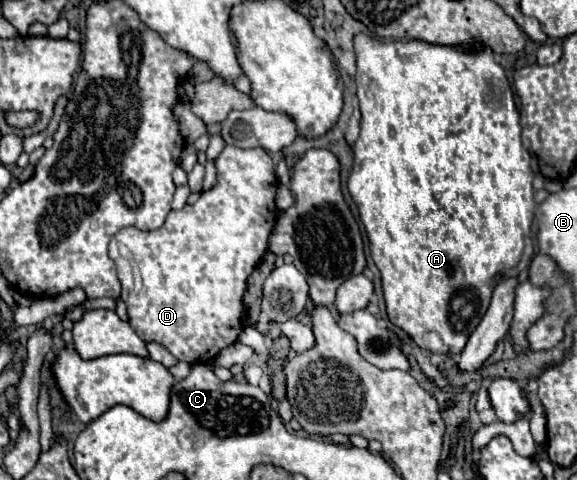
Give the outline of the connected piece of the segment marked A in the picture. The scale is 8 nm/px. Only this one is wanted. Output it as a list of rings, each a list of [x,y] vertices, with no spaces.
[[[359,34],[355,36],[355,52],[357,52],[357,98],[361,108],[361,134],[355,142],[355,160],[353,170],[347,180],[347,188],[353,200],[359,206],[361,220],[367,230],[369,250],[375,266],[381,272],[383,294],[387,302],[387,316],[389,320],[405,330],[413,342],[421,350],[437,352],[437,354],[461,354],[471,332],[481,322],[483,314],[489,308],[489,300],[493,294],[495,284],[501,276],[509,274],[519,260],[523,258],[523,250],[531,244],[531,222],[533,222],[533,172],[531,172],[531,156],[521,144],[521,124],[519,112],[513,100],[511,86],[505,78],[503,68],[493,60],[491,50],[481,52],[463,52],[461,48],[449,46],[433,46],[419,40],[395,40],[395,42],[381,42],[371,36]]]

